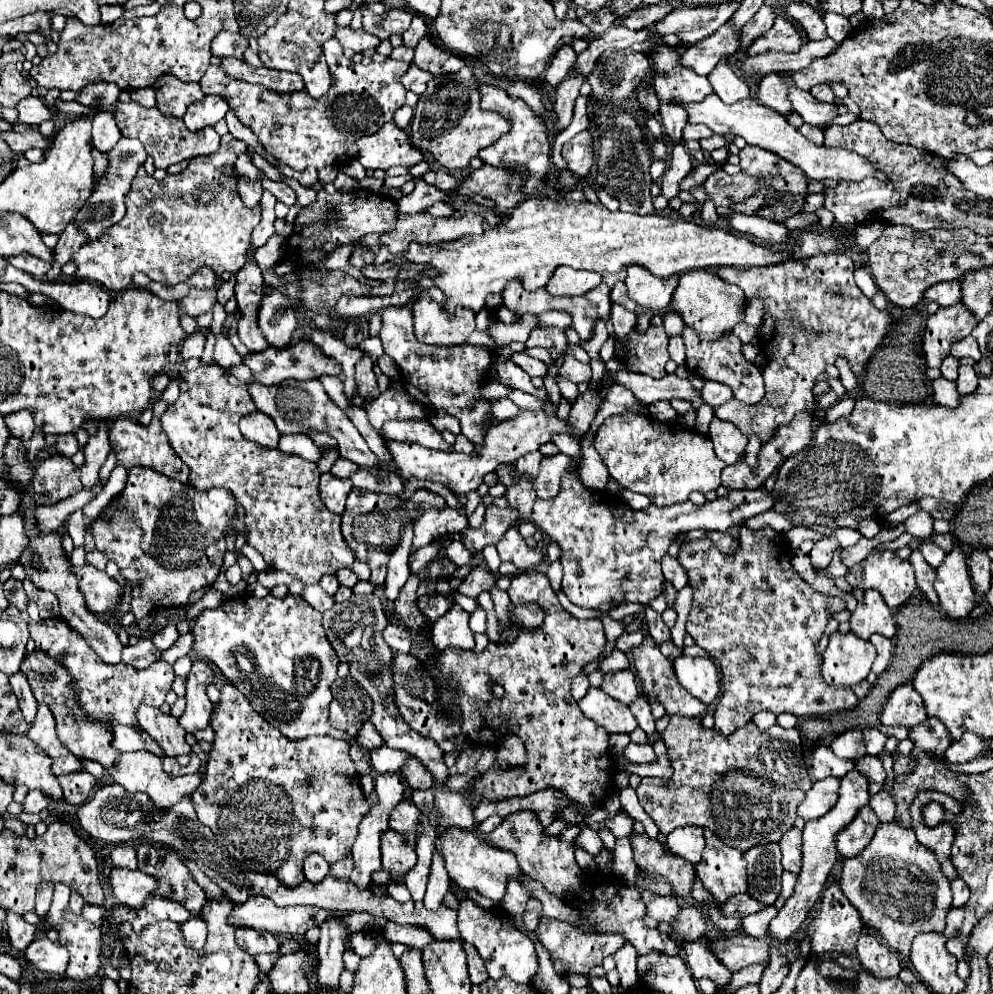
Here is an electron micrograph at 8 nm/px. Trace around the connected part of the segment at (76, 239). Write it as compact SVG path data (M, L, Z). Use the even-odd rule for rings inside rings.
M75 220L69 222L69 228L65 228L65 230L61 232L59 242L57 242L57 246L55 246L55 254L57 254L55 260L57 260L57 262L53 262L53 268L49 270L47 280L55 280L55 278L61 274L63 264L67 264L67 262L71 260L73 250L77 250L77 246L83 244L83 242L85 242L85 232L79 230L79 226L77 226Z

